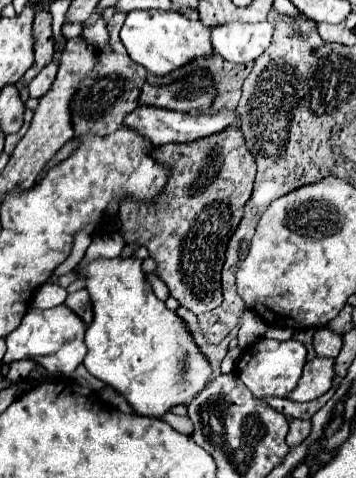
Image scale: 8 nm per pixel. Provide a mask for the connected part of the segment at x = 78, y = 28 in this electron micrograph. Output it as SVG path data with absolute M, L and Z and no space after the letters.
M66 20L62 27L62 33L67 40L80 37L82 35L82 22L71 22Z

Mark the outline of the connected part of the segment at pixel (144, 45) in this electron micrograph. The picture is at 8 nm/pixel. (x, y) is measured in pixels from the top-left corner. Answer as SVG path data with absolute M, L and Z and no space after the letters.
M134 10L128 12L126 22L120 30L120 40L128 50L128 56L144 66L154 76L168 76L170 72L214 54L210 42L210 28L202 26L202 22L190 22L178 12L170 10Z

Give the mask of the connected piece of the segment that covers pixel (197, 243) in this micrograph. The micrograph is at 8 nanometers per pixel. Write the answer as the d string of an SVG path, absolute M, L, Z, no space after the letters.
M234 128L224 130L222 134L188 142L188 144L154 146L150 150L150 156L162 166L170 168L168 182L154 202L140 202L140 200L120 202L118 216L122 220L122 234L126 242L138 242L148 248L150 258L154 258L158 264L156 274L164 280L164 284L170 290L170 296L176 298L180 306L188 308L196 316L210 312L222 302L220 270L224 264L224 252L226 252L230 236L234 234L242 218L244 202L252 194L252 184L256 176L256 160L246 148L242 132Z

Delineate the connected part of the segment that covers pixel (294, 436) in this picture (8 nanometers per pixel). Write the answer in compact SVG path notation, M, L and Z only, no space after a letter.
M292 420L292 422L290 422L290 430L288 430L288 438L286 438L288 446L292 448L292 446L300 444L304 438L308 438L310 428L312 428L310 422L298 422L298 420Z

